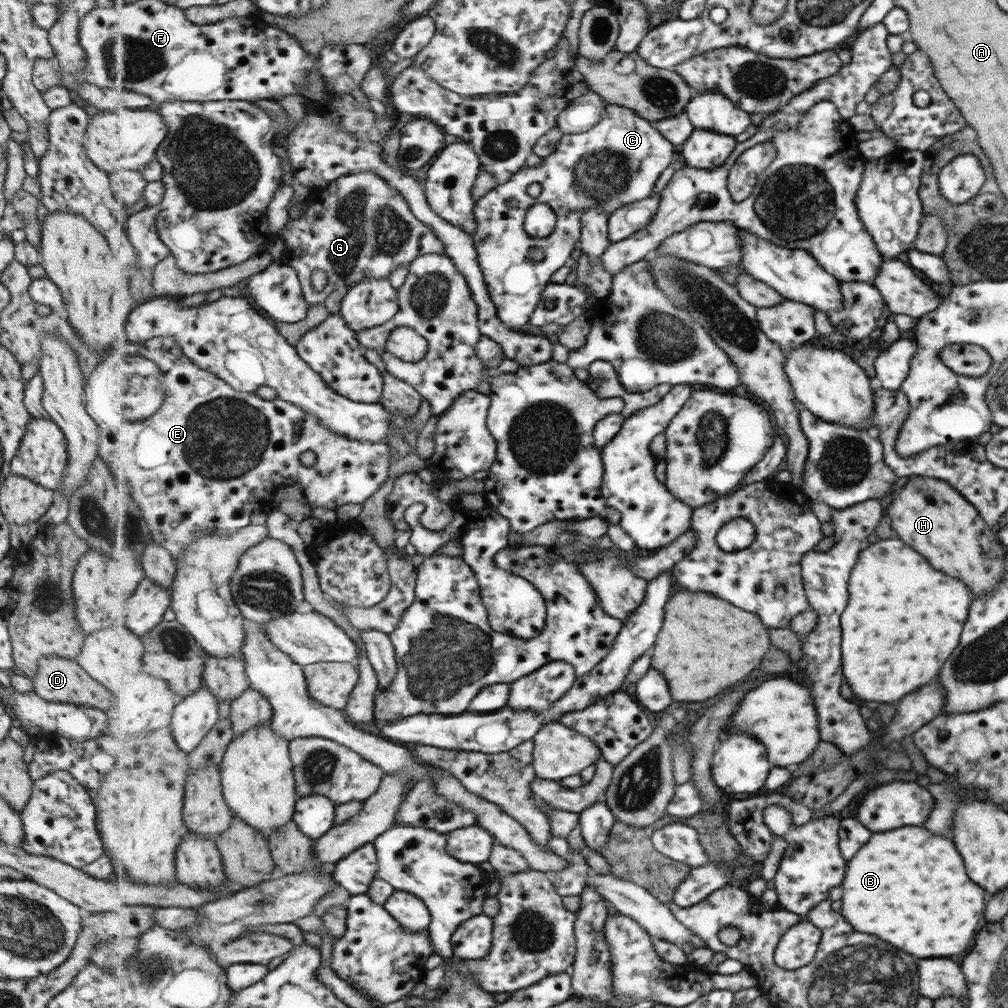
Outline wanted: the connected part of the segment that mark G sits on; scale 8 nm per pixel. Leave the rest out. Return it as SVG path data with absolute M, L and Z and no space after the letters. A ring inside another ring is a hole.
M375 171L342 176L324 190L311 194L312 205L307 205L304 215L288 220L288 229L281 236L285 252L280 259L281 264L292 266L298 272L311 307L325 304L335 290L355 287L367 278L388 278L418 256L446 254L444 242L430 226L417 220L406 196ZM315 270L326 272L328 284L321 292L315 292L311 286Z

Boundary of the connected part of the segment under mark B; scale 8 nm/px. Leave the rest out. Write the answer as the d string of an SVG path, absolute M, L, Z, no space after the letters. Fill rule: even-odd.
M895 828L891 832L879 832L879 834L871 836L871 844L867 844L867 848L863 848L863 852L859 852L859 856L855 856L855 860L851 860L851 868L847 868L847 884L843 884L843 896L841 896L839 912L843 912L843 918L853 928L859 928L859 932L879 936L879 940L883 940L887 944L895 944L895 948L899 948L899 950L903 950L915 958L947 958L947 956L961 954L969 946L969 942L971 942L971 938L979 926L979 920L983 920L983 908L985 908L983 890L965 876L961 856L957 854L957 850L953 848L953 844L947 838L931 834L925 828Z

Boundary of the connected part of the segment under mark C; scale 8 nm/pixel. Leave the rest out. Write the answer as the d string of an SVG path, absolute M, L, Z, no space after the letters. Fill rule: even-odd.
M607 104L602 112L602 119L590 130L584 133L564 134L557 150L551 156L544 158L541 166L522 168L509 182L500 184L484 198L476 202L474 213L478 228L474 232L474 243L479 254L479 264L484 274L485 283L491 293L491 299L497 306L498 316L501 322L517 332L525 324L530 323L535 310L542 300L542 293L551 284L555 271L563 268L571 261L573 248L579 248L582 239L582 212L590 206L603 206L608 215L622 206L636 203L654 194L654 188L659 177L665 173L673 158L675 158L676 146L667 140L666 136L656 127L656 123L638 115L630 108L621 108L617 105ZM539 184L540 195L533 198L529 196L529 186ZM534 204L548 204L555 210L558 216L556 229L551 236L535 240L526 231L526 214ZM539 248L544 258L540 261L529 259L529 250Z

